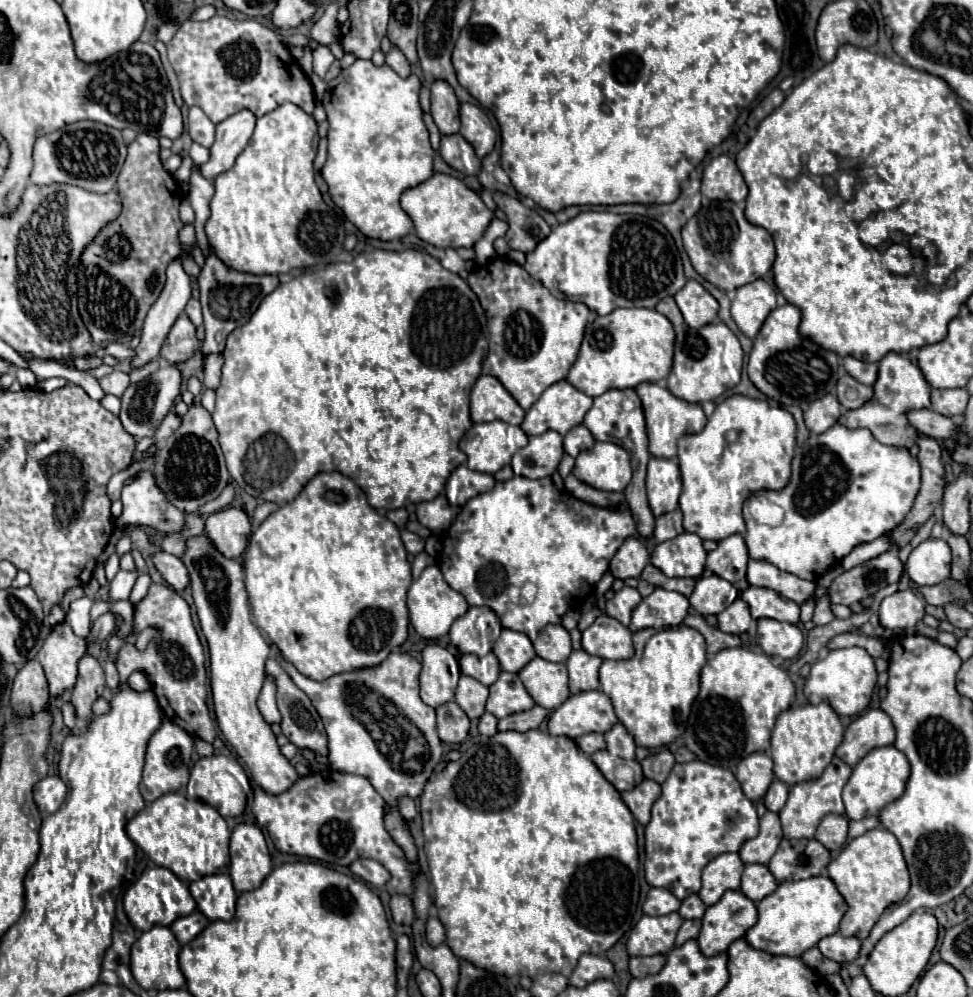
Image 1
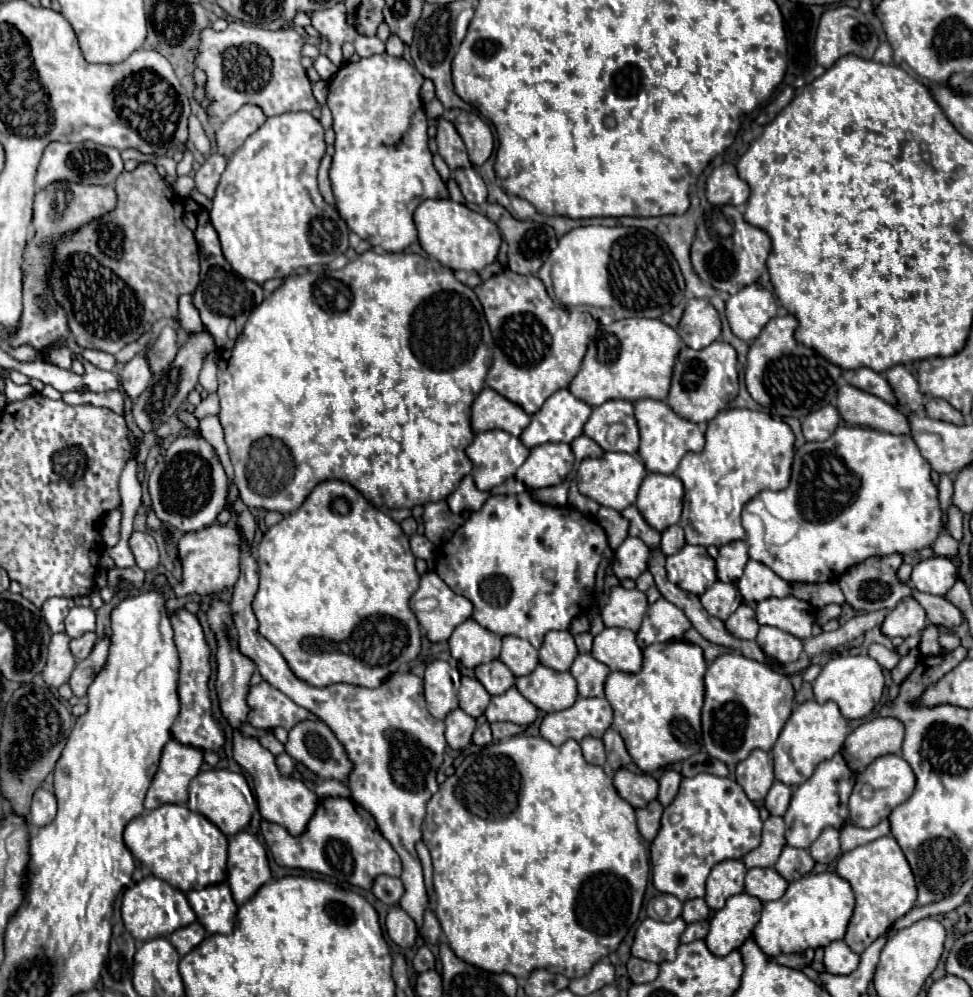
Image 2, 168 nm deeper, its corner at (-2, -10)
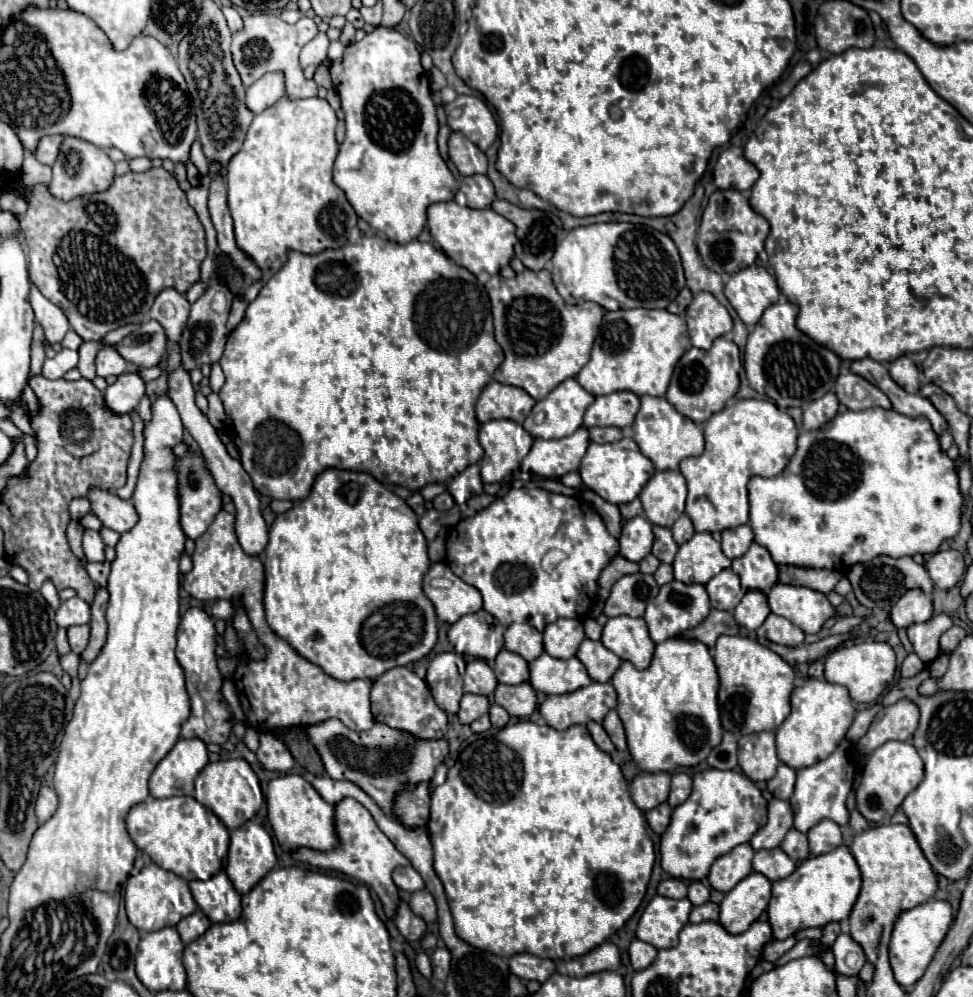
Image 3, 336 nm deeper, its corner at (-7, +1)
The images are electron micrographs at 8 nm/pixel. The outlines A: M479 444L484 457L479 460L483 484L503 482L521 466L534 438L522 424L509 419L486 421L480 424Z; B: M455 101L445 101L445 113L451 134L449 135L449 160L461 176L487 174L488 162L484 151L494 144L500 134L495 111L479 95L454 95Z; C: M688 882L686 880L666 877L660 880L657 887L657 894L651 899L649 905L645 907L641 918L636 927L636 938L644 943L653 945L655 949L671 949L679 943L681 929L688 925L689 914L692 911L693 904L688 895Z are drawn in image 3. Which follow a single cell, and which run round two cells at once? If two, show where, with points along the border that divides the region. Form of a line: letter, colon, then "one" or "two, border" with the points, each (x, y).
A: one
B: two, border (451, 130), (462, 132), (483, 152)
C: two, border (657, 894), (671, 897), (685, 899)

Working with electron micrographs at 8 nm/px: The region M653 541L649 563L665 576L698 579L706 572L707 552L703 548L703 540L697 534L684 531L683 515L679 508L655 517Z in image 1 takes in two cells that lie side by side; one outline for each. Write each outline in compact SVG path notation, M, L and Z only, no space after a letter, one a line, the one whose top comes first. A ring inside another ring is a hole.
M679 508L655 517L654 543L666 542L666 540L671 538L677 538L683 532L683 515Z
M683 532L677 538L650 546L649 563L665 576L698 579L706 572L707 552L697 534Z

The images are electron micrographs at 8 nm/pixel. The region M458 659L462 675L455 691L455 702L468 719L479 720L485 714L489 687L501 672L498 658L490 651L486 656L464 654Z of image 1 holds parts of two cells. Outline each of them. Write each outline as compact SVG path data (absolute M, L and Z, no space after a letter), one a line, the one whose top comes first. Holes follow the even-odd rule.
M490 651L486 656L464 654L458 656L458 659L462 675L470 676L487 687L496 682L501 672L498 658L493 654L493 651Z
M465 675L460 676L457 686L455 691L456 704L464 710L468 719L479 720L485 714L489 687Z

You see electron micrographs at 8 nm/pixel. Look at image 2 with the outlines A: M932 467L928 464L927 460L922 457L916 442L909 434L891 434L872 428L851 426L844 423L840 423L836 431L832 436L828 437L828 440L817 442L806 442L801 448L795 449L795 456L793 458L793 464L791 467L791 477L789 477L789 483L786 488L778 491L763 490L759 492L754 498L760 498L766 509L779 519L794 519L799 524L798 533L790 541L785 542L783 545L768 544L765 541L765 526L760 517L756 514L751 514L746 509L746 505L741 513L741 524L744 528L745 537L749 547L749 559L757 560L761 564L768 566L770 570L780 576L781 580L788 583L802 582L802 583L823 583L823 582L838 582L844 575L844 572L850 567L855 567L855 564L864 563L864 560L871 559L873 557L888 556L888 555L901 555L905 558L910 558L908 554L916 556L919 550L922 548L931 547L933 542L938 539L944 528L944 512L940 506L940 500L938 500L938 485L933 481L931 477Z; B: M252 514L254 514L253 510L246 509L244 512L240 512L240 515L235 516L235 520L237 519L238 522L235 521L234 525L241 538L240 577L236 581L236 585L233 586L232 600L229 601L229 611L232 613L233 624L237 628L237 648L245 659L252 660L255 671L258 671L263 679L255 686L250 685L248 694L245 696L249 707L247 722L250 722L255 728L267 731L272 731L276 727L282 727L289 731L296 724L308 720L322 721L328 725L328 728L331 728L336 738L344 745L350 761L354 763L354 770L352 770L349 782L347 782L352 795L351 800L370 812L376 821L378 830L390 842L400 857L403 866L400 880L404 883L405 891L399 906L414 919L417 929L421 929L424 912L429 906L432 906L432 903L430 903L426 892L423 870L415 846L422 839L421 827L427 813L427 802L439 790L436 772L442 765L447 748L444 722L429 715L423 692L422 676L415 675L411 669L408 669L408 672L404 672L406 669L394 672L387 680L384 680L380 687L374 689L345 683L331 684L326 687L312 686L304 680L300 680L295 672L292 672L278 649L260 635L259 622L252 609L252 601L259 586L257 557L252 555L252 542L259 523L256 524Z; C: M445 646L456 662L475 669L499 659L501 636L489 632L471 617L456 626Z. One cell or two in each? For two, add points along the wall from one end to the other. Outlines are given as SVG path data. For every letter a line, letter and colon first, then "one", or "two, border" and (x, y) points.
A: one
B: two, border (263, 681), (267, 681), (296, 703), (309, 709), (319, 720)
C: one

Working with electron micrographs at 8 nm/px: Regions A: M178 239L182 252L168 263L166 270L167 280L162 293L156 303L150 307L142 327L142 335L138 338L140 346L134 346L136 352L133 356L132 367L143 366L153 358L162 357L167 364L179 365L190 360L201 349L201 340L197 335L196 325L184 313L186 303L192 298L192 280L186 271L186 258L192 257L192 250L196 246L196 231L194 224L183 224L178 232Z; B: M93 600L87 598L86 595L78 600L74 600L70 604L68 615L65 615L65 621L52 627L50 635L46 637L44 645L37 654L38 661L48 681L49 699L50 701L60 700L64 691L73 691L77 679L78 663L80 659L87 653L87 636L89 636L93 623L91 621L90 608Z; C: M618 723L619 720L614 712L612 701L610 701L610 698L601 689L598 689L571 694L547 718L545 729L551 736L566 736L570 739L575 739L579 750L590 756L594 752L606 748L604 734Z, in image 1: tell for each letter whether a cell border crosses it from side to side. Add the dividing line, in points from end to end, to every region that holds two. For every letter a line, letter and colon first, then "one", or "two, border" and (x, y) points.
A: two, border (183, 313), (170, 327), (158, 352), (159, 354)
B: two, border (64, 621), (75, 633), (86, 639)
C: two, border (603, 735), (600, 732), (593, 731), (579, 735), (575, 739)

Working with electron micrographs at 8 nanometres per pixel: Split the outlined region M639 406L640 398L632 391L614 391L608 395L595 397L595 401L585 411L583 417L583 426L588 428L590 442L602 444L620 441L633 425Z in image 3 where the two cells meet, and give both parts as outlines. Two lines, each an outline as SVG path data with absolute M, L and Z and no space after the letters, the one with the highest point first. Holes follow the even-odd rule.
M614 391L595 397L585 411L583 426L617 427L629 432L639 411L640 398L632 391Z
M589 427L588 428L589 439L592 443L611 443L614 441L620 441L623 436L628 433L617 427Z

